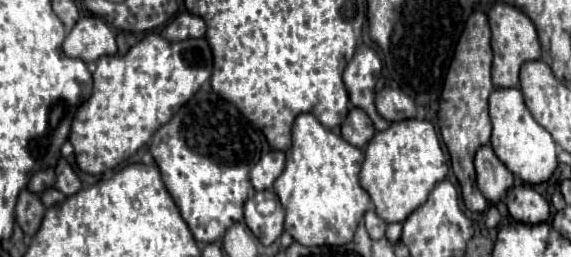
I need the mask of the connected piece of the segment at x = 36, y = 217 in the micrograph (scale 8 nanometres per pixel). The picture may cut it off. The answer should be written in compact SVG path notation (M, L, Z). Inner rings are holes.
M28 189L22 191L22 195L18 197L18 205L16 205L16 223L20 225L20 229L24 231L26 237L32 237L44 217L44 205L40 203L40 197L30 193Z

